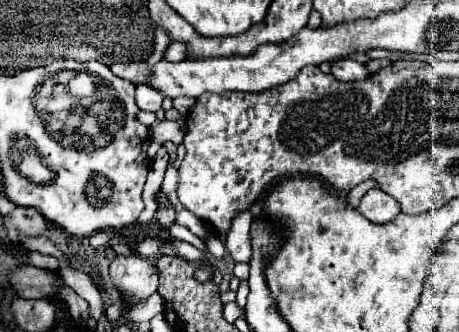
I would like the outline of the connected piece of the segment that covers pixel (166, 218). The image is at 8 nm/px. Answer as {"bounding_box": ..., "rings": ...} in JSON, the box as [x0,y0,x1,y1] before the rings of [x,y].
{"bounding_box":[156,205,176,229],"rings":[[[158,205],[156,216],[157,216],[159,225],[164,229],[175,224],[176,213],[172,205],[169,207],[162,207]]]}

